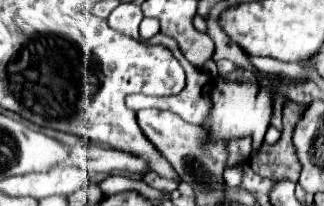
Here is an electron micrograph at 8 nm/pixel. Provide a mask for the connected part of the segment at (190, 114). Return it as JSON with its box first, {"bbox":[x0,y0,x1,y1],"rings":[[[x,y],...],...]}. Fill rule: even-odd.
{"bbox":[126,47,212,125],"rings":[[[172,47],[172,49],[174,49],[178,61],[182,63],[182,67],[186,71],[186,87],[178,95],[172,95],[172,97],[128,95],[126,97],[126,105],[132,111],[140,111],[140,109],[146,109],[146,107],[154,107],[154,109],[162,109],[162,111],[172,111],[172,113],[178,113],[188,123],[204,125],[204,121],[208,119],[208,113],[212,113],[212,99],[208,97],[212,77],[208,73],[204,73],[202,69],[192,67],[182,57],[178,47]]]}

